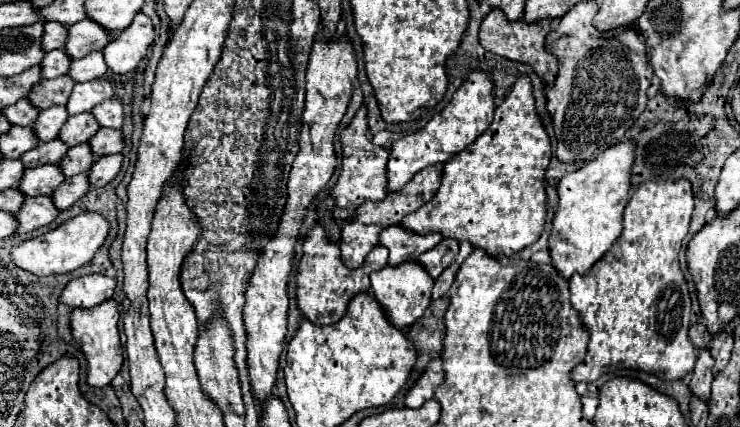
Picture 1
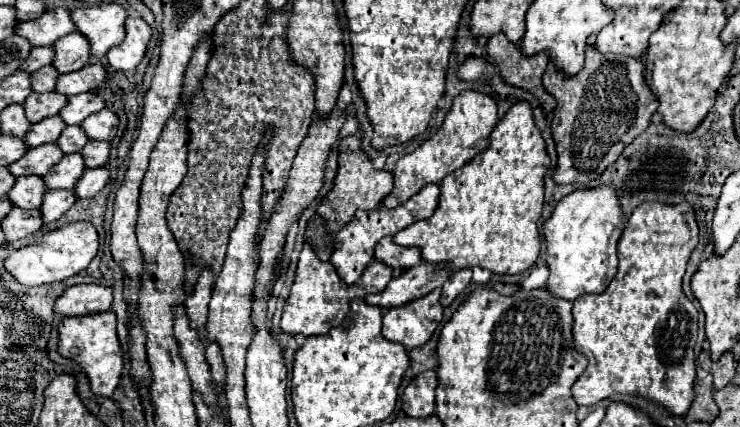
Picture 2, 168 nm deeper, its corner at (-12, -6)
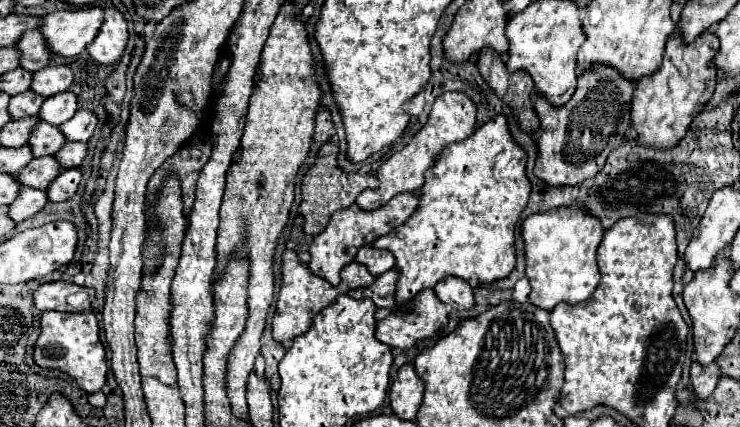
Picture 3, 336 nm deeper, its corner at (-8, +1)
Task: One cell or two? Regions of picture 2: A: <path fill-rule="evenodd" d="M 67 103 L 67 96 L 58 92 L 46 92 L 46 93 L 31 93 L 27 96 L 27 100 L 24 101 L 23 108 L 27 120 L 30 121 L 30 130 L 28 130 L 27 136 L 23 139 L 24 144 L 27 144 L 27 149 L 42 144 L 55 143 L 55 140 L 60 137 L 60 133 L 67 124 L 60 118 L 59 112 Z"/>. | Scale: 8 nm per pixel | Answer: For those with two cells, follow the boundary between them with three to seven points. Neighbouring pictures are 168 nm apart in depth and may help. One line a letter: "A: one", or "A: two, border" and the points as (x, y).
A: two, border (58, 115), (49, 115), (31, 124)

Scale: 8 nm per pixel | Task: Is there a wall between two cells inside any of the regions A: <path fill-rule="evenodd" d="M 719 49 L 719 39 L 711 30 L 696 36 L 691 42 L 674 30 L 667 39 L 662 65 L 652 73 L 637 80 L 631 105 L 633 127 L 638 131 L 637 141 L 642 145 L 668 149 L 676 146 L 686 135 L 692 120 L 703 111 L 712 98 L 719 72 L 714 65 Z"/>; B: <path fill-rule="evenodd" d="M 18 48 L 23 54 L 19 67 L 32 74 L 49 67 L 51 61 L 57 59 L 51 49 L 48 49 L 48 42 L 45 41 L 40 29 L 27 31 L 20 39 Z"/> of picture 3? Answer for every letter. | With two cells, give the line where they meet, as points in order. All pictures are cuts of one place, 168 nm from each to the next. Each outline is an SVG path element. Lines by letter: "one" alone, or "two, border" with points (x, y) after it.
A: one
B: one

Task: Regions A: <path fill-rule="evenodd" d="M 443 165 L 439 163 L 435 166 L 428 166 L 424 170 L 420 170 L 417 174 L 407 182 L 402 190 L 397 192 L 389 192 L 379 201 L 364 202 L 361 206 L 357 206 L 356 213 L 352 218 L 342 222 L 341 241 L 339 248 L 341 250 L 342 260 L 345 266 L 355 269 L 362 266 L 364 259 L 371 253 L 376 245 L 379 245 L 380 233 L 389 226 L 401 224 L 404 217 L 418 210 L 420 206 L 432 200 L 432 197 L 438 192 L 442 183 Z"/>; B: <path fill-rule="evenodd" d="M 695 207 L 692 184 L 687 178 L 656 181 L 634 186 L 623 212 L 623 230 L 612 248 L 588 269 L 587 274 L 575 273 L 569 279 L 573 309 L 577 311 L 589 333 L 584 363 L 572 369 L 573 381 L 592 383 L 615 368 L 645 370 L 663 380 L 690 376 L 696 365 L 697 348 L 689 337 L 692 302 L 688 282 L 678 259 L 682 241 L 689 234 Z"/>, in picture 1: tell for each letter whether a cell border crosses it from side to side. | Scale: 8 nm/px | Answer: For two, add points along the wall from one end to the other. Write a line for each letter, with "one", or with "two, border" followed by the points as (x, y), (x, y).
A: one
B: one

